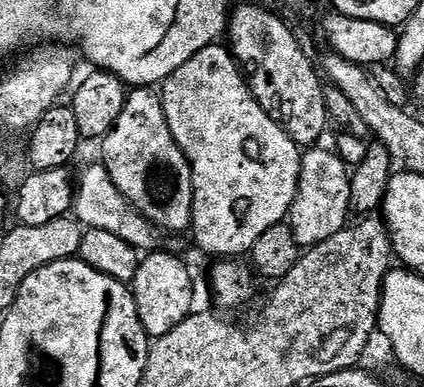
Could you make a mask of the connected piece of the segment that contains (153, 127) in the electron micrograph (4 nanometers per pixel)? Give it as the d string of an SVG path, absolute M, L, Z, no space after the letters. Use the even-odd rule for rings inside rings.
M134 88L126 95L124 112L120 112L120 120L101 139L102 158L107 172L110 174L112 184L121 192L123 198L138 211L142 217L153 222L161 231L189 229L192 224L194 211L194 173L190 161L186 159L185 152L172 136L168 128L166 113L162 107L161 97L150 88ZM156 196L166 196L164 202Z

